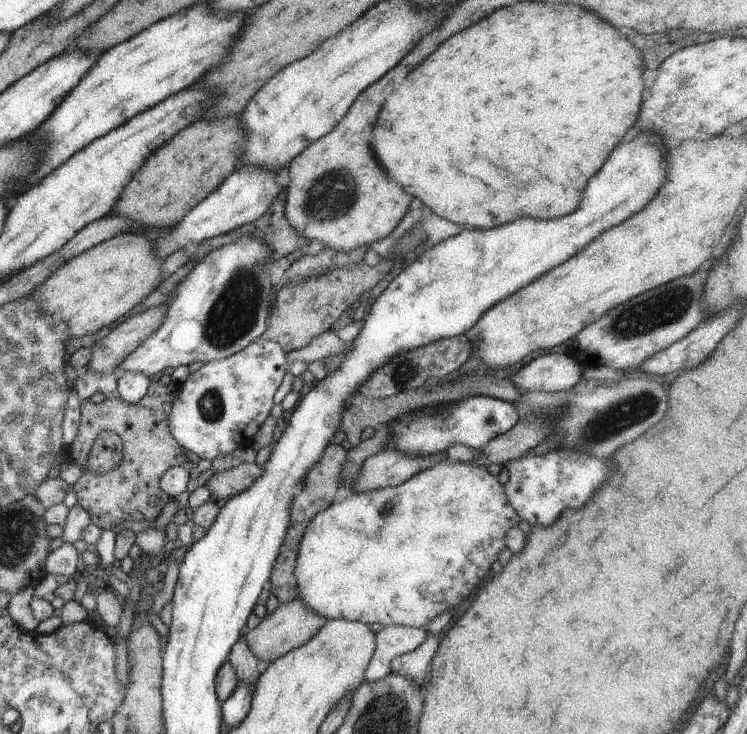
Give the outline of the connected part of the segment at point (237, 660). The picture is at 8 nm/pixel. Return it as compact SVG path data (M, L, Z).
M244 635L238 638L238 642L232 646L230 654L227 660L230 660L230 664L236 670L236 678L239 682L246 682L250 686L254 686L254 682L257 682L259 676L265 672L269 663L258 660L252 650L248 648Z

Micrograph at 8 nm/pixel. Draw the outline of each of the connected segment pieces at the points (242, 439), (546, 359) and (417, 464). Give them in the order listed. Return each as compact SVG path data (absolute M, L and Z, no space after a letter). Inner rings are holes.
M259 338L232 356L204 363L179 385L178 396L172 402L172 412L168 418L172 438L182 448L186 448L194 459L206 458L212 461L222 454L230 454L236 448L252 442L275 404L274 393L286 376L286 363L286 353L280 344Z
M545 353L520 368L509 379L523 393L568 391L583 380L584 368L585 365L571 354Z
M382 449L368 456L354 480L352 492L370 492L384 487L402 484L416 472L436 466L440 460L447 458L446 453L420 454L410 456L400 450Z

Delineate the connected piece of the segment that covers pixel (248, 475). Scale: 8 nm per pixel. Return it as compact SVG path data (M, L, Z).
M246 462L230 468L230 470L224 470L224 472L218 472L218 474L210 476L206 481L206 486L223 503L227 499L236 496L236 494L244 492L262 474L264 474L262 465L255 462Z

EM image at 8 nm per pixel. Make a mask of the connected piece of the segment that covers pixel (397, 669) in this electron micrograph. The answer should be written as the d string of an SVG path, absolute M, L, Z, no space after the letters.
M428 632L426 640L418 648L394 657L391 662L391 672L404 676L416 688L423 687L424 678L426 678L425 672L434 658L439 644L440 638L438 638L438 635Z

